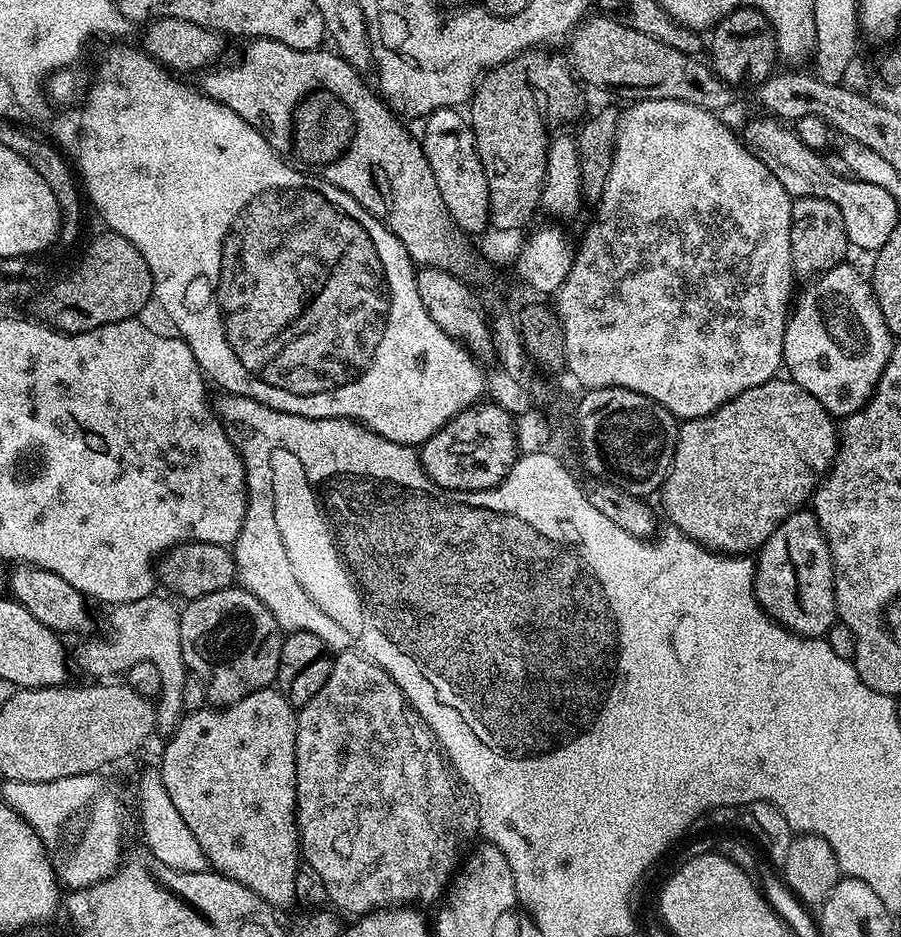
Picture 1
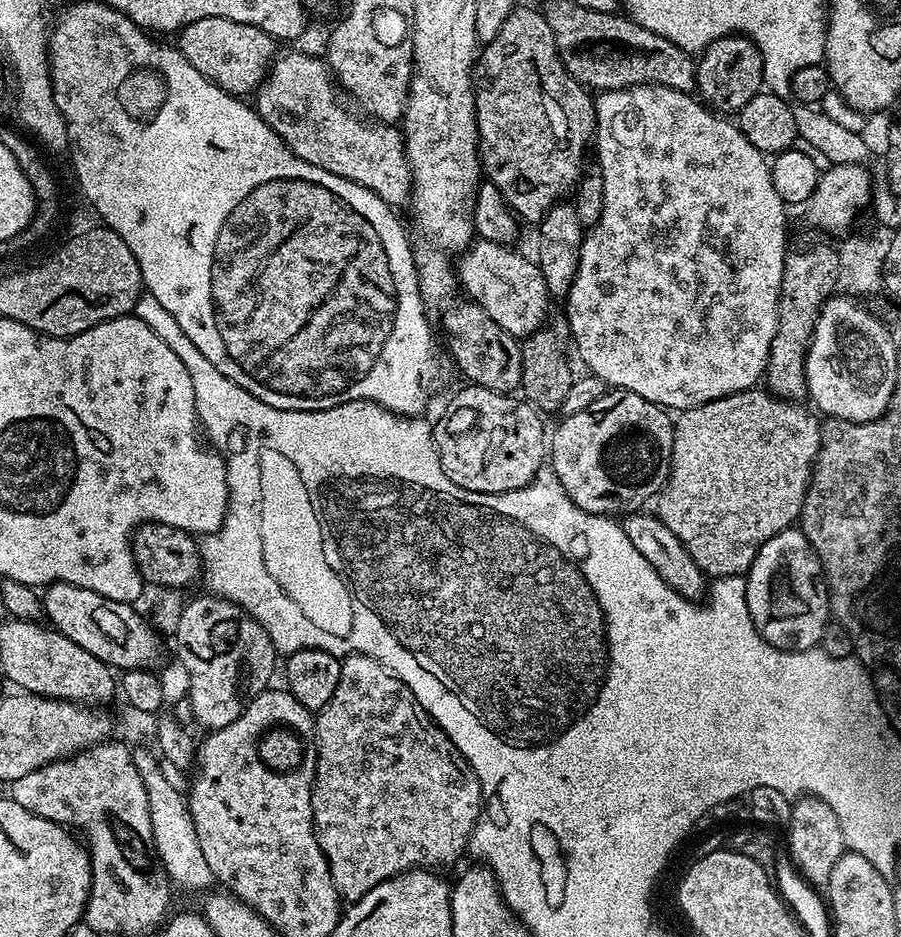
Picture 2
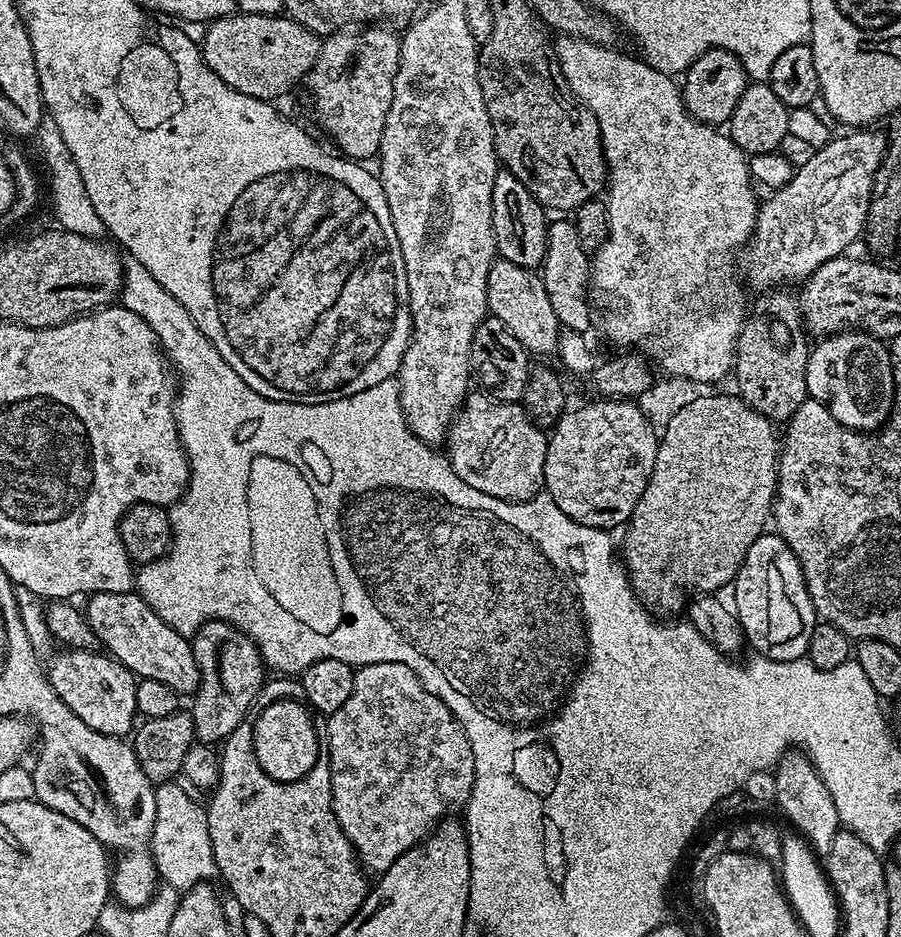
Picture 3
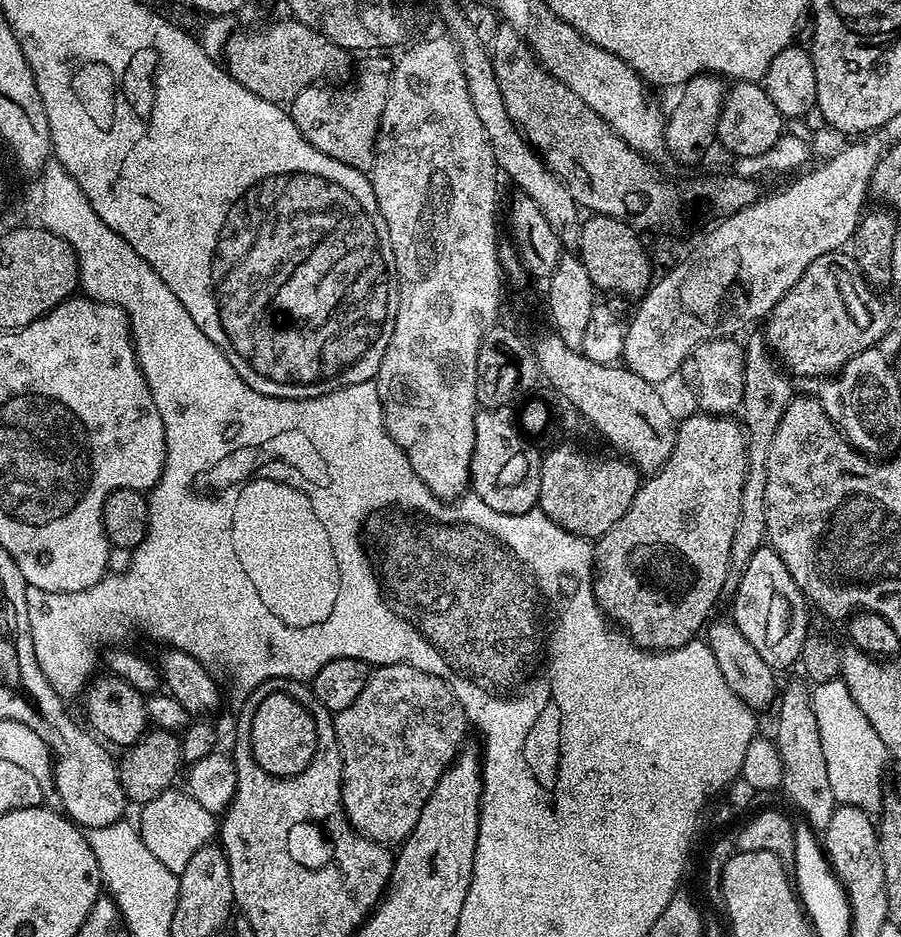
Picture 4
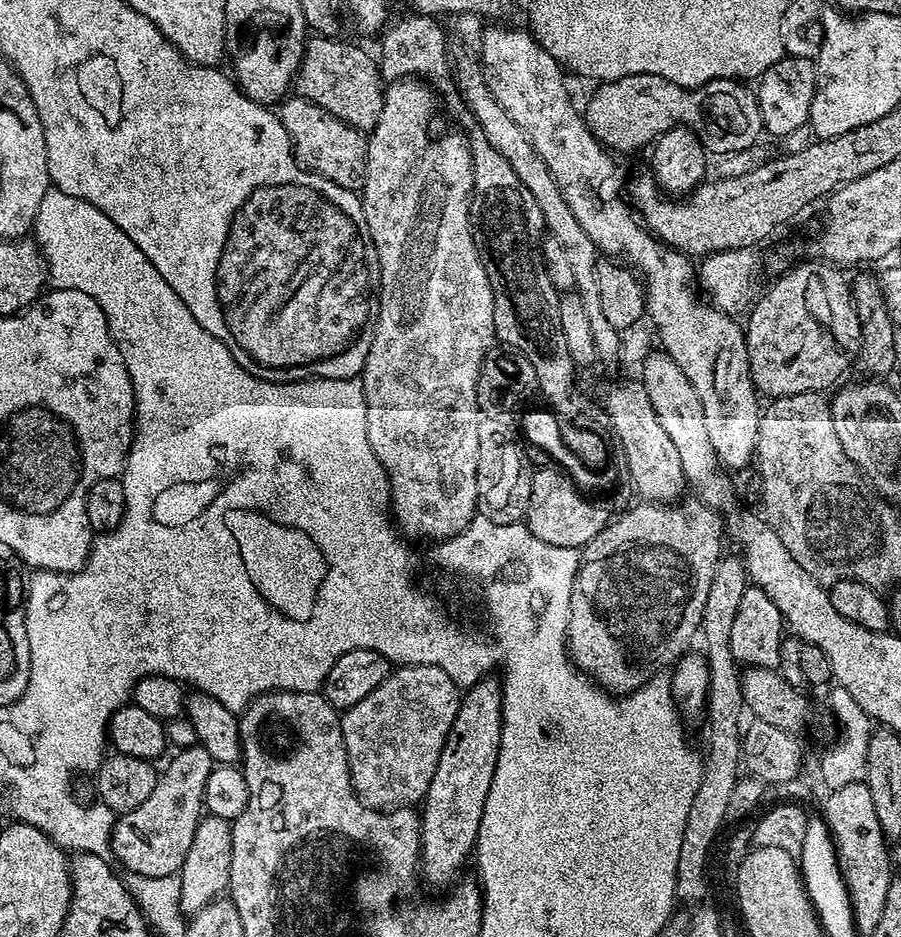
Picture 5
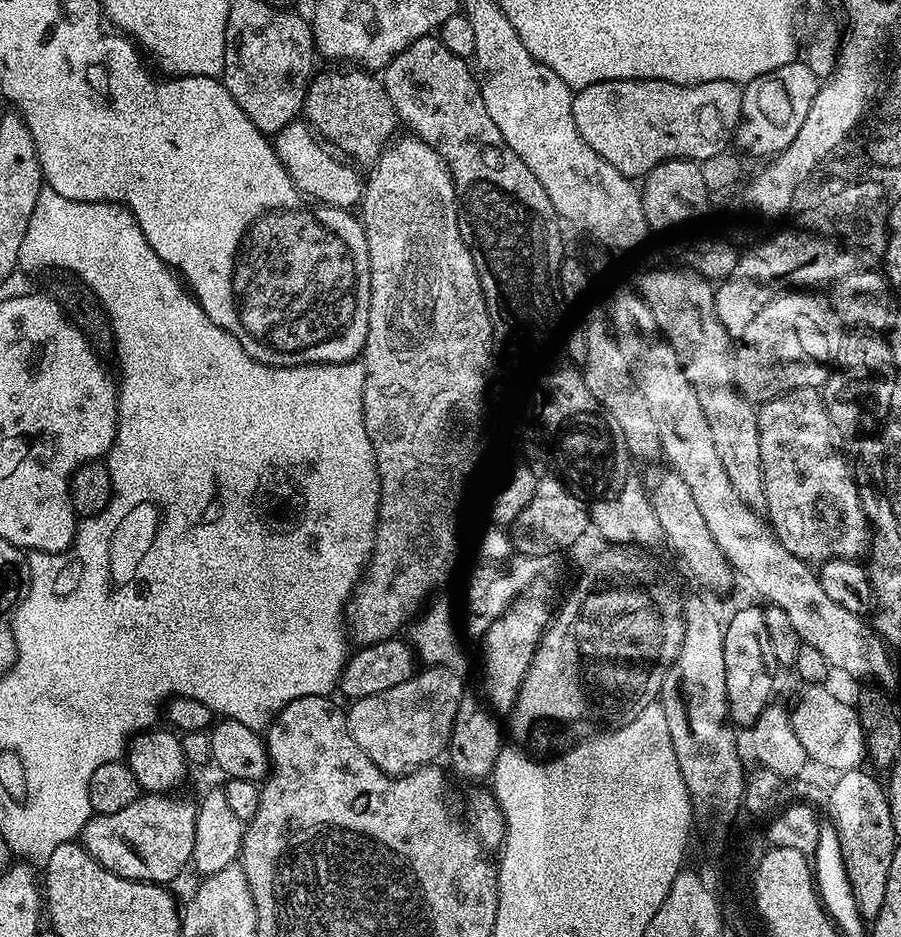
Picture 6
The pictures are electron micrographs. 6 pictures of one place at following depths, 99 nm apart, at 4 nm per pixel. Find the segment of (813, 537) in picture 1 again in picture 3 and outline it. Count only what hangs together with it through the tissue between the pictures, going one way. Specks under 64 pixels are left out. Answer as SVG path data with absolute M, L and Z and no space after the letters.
M759 536L754 546L746 550L746 558L738 570L731 592L736 599L734 611L740 620L740 628L750 648L752 644L753 653L771 660L798 660L807 657L810 634L814 634L818 617L804 584L802 566L794 550L786 546L781 536Z

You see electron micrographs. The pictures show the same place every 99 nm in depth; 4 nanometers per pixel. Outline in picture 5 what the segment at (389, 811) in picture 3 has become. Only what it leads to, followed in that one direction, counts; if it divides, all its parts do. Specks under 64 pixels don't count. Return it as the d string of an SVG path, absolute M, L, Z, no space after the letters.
M409 664L397 669L362 702L343 709L340 717L352 784L368 807L381 810L412 808L423 801L462 699L456 681L438 666Z

